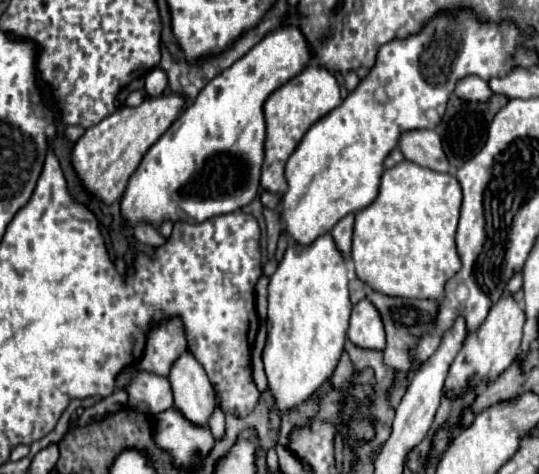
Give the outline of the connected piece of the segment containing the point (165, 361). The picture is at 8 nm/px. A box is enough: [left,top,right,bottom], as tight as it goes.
[137,316,187,376]

